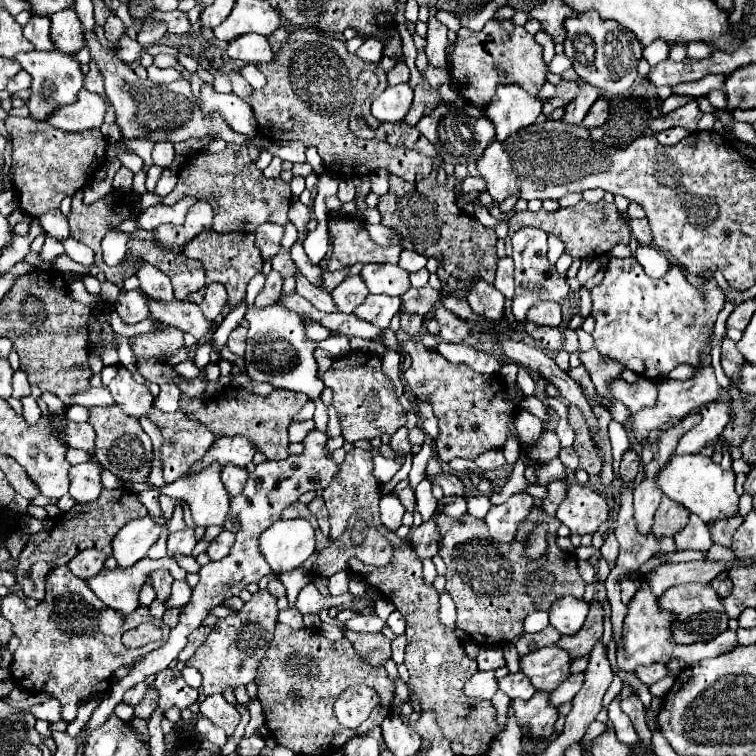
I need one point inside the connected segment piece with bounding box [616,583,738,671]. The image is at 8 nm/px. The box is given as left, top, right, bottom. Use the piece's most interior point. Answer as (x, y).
(647, 638)

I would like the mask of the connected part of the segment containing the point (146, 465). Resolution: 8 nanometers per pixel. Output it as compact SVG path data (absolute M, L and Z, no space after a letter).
M90 407L90 419L88 423L96 431L96 447L94 455L100 461L100 465L108 471L112 471L118 479L124 483L144 483L148 481L150 469L152 469L152 441L142 431L136 417L128 417L120 411L120 407Z

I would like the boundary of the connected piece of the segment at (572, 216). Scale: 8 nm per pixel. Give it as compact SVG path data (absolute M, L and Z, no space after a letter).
M580 201L574 207L566 207L566 209L558 209L554 213L548 213L546 209L540 209L536 213L532 211L522 211L516 213L510 221L508 221L508 237L506 237L506 255L510 255L510 237L522 229L522 227L540 227L544 229L548 235L556 235L564 241L566 245L566 253L572 255L574 259L588 259L588 257L602 257L606 255L614 245L624 243L628 245L630 241L630 229L626 225L626 221L622 219L620 211L616 209L614 203L606 203L606 201L598 201L594 205Z

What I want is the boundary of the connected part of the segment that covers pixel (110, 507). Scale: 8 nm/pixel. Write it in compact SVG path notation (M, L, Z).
M102 489L102 495L98 501L92 503L84 503L84 505L74 505L68 513L62 513L50 531L50 539L42 545L32 545L28 543L26 549L20 555L20 565L16 569L16 581L22 585L22 591L26 597L44 599L44 587L46 587L46 575L48 571L60 567L60 565L68 565L70 559L74 559L80 551L96 547L100 551L104 551L108 557L112 555L112 539L116 537L116 533L132 519L140 519L148 515L146 507L138 501L138 497L134 493L130 493L128 489L118 489L118 491L106 491Z

